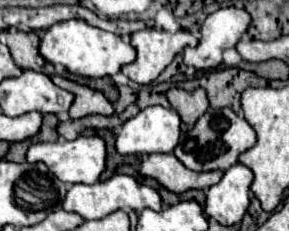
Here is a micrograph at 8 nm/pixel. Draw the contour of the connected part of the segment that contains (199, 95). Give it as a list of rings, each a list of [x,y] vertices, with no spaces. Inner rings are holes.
[[[169,89],[167,99],[169,99],[171,107],[179,113],[181,123],[183,123],[183,131],[193,129],[197,119],[209,109],[209,99],[203,89],[195,89],[195,91]]]

